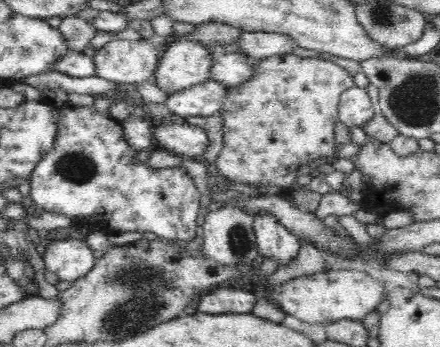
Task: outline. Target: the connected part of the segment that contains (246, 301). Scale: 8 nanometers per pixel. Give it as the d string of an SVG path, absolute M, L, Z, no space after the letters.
M222 284L201 297L197 310L207 314L251 313L258 295L253 291L234 289Z

